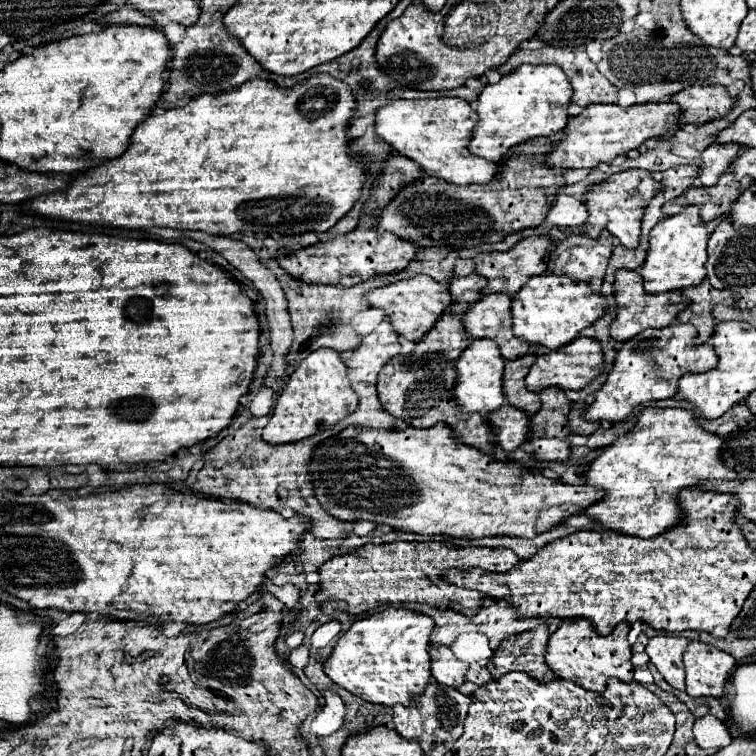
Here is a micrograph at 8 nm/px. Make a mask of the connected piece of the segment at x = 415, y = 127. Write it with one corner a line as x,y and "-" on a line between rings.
435,98
435,100
393,100
377,110
375,130
391,148
415,160
425,174
443,178
453,184
487,184
497,172
499,164
469,152
469,140
477,124
477,112
467,100
461,98

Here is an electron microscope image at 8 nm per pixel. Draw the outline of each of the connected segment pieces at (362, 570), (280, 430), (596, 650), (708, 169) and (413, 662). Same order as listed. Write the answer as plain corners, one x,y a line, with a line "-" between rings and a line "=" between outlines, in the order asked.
393,542
383,546
367,544
351,554
335,556
325,562
318,571
321,576
321,590
315,600
323,612
347,610
349,614
365,614
381,604
401,602
425,602
431,606
445,606
473,618
483,606
485,594
457,588
443,580
445,568
469,566
491,572
507,572
519,564
519,556
509,548
449,548
441,542
=
329,348
309,354
291,374
289,384
279,396
269,424
263,428
261,438
267,444
293,444
317,434
321,428
331,428
357,410
357,394
347,378
347,368
339,354
=
573,618
565,620
549,638
545,648
545,664
563,680
577,682
585,690
603,692
609,678
619,678
623,682
633,680
631,664
631,644
627,642
629,624
619,624
609,636
599,636
589,620
=
711,144
707,150
701,152
703,166
695,186
715,186
717,178
723,172
727,172
727,168
737,156
739,156
737,144
=
387,608
367,620
357,620
337,640
325,660
325,674
351,694
383,706
409,704
411,696
421,694
431,678
429,634
433,620
407,608

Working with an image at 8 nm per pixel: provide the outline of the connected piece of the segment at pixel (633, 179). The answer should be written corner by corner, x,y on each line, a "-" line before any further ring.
627,170
613,174
607,182
595,184
591,192
587,192
587,210
589,218
583,226
589,238
599,238
603,230
609,230
619,242
627,248
637,248
641,240
641,220
643,210
649,206
651,198
655,198
663,190
663,184
653,180
651,172
647,170

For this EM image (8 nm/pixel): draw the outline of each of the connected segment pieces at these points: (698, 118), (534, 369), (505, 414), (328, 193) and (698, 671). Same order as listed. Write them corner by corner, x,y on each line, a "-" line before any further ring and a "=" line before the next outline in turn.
689,86
671,96
671,102
683,108
681,122
703,126
713,118
723,118
735,106
725,86
=
579,336
575,338
575,342
571,342
569,346
563,346
561,350
549,350
545,346
539,346
537,360
531,366
525,382
527,382
527,388
533,392
541,392
551,386
559,386
563,390
583,390
601,374
603,366
605,366
605,358
603,358
601,344
595,338
=
505,404
499,410
491,412
487,420
491,426
495,426
497,446
501,446
505,452
513,452
523,442
529,440
529,420
531,418
525,410
=
313,74
303,84
293,86
293,90
281,88
271,80
253,78
253,80
245,82
243,86
239,86
237,90
215,94
215,96
201,94
201,98
189,100
189,104
185,104
181,108
167,110
161,116
149,116
145,122
141,122
137,126
137,130
131,138
131,144
121,158
107,160
107,162
99,164
97,168
91,168
89,172
77,174
71,180
71,190
67,190
65,194
49,194
49,198
37,198
37,202
27,202
27,206
49,218
63,218
63,220
81,222
81,224
105,224
105,226
111,224
117,228
145,228
147,230
147,228
159,226
159,228
175,228
175,230
203,230
203,232
215,234
215,236
231,236
231,234
245,234
245,232
251,232
251,234
259,234
259,232
263,232
263,234
327,232
345,214
351,212
351,208
359,200
361,188
365,184
367,170
363,168
357,154
349,150
351,138
347,136
355,108
357,108
357,98
355,98
353,90
345,82
341,82
329,74
=
691,640
683,652
687,692
691,696
723,696
725,682
733,672
735,658
709,644

